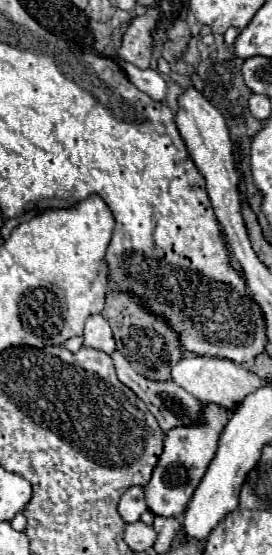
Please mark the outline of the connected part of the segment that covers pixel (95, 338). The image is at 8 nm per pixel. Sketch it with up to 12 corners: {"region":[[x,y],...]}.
{"region":[[102,315],[86,319],[84,345],[108,355],[116,349]]}

